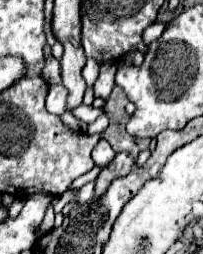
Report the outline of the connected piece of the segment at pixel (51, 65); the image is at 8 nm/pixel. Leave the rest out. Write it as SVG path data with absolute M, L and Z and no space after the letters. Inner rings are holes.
M46 60L44 68L42 68L42 78L46 78L48 84L62 84L58 60Z

